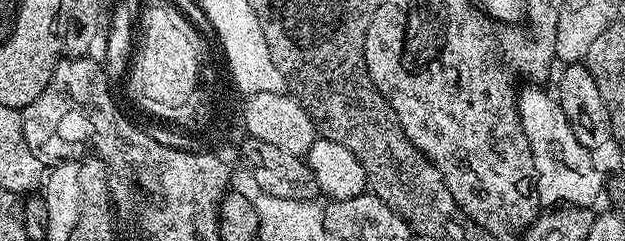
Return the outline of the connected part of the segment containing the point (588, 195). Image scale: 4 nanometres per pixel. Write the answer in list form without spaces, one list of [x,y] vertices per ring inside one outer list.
[[[542,87],[530,88],[534,89],[518,93],[518,114],[532,151],[539,206],[575,205],[581,209],[597,206],[598,196],[602,197],[604,193],[604,174],[594,166],[595,154],[572,135],[572,127],[568,127],[568,119],[558,105],[557,96],[550,94],[549,97]]]

